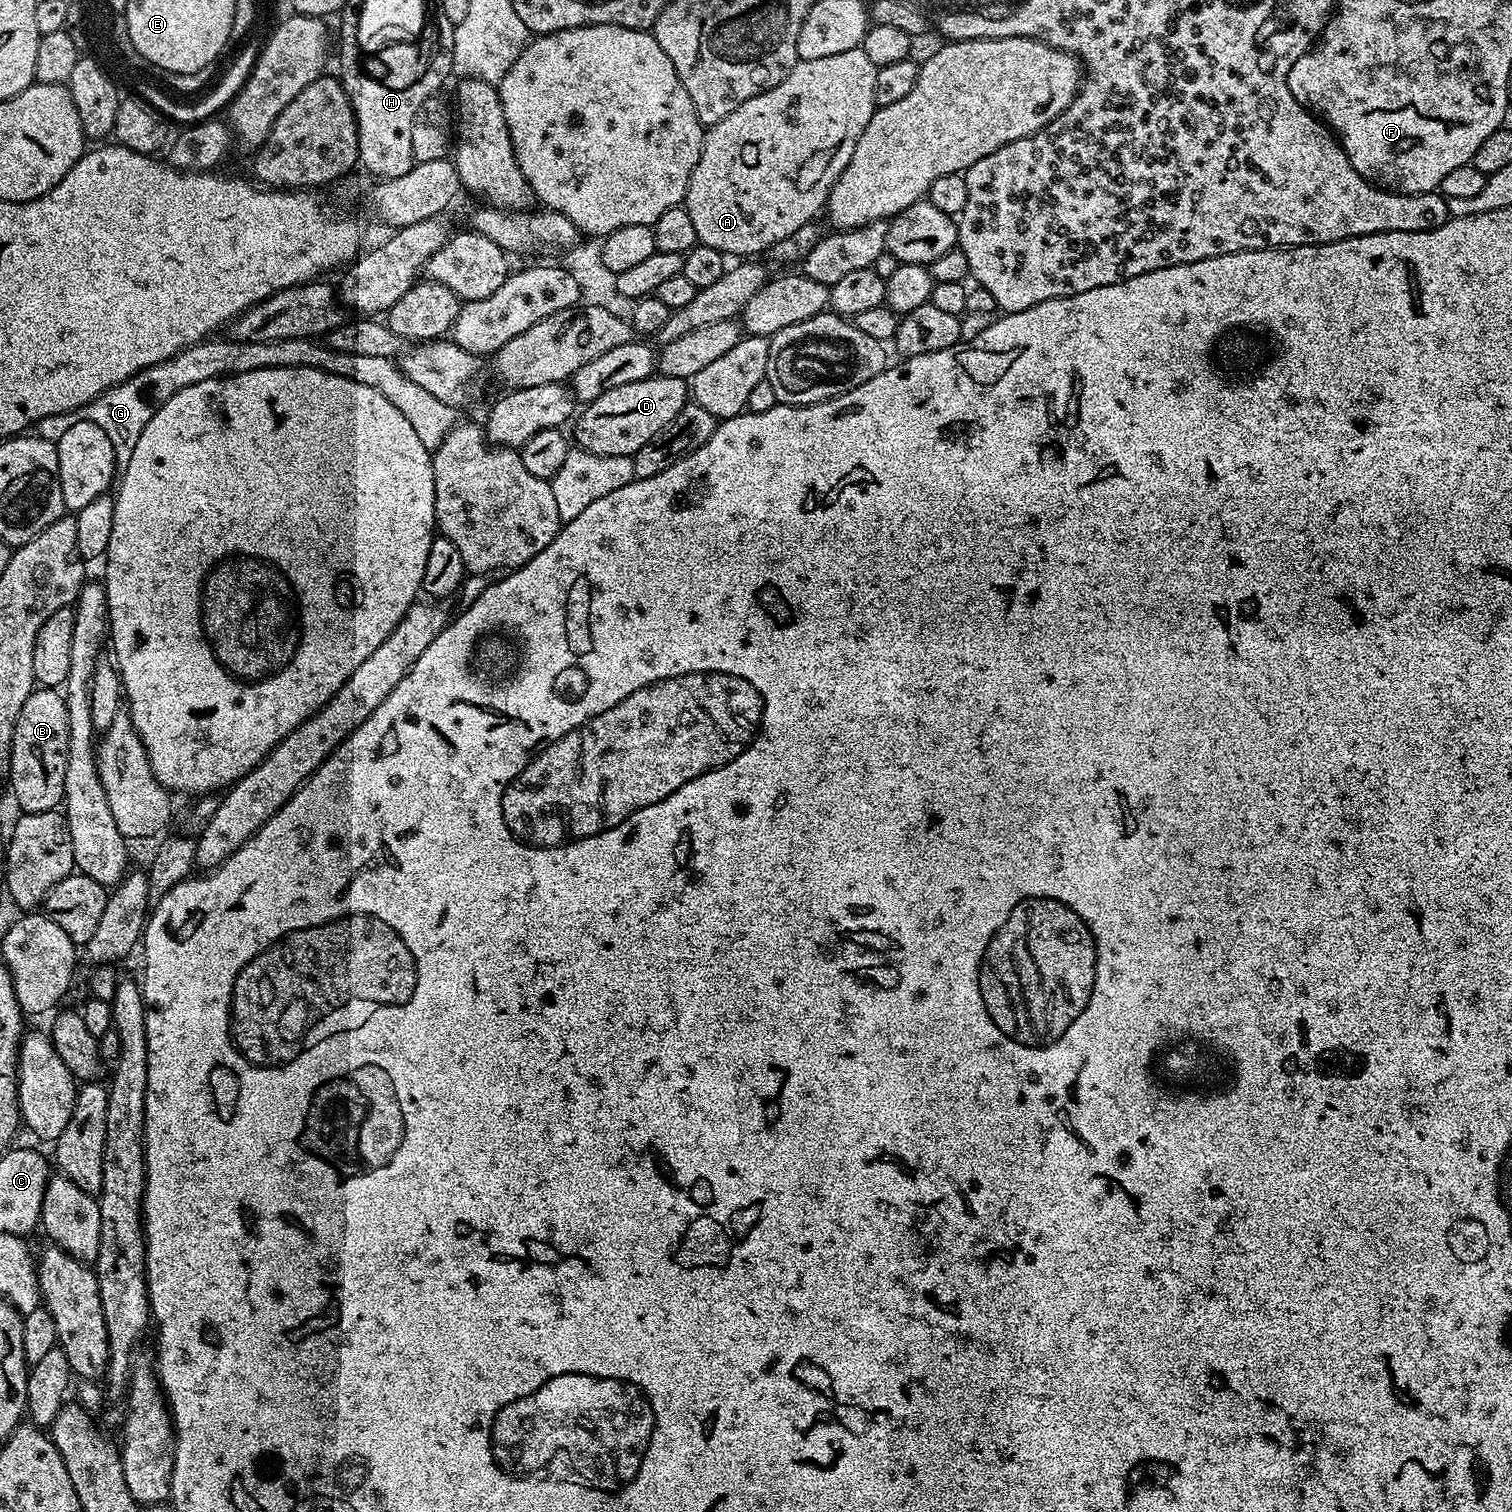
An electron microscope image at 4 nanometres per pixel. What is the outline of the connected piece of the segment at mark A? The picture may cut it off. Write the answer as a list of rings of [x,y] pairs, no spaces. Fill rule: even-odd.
[[[863,47],[845,50],[842,54],[830,54],[830,58],[797,59],[790,74],[786,74],[786,78],[782,78],[778,86],[754,98],[746,98],[746,102],[738,106],[738,110],[730,110],[730,114],[726,114],[722,122],[711,125],[704,133],[704,145],[698,162],[690,174],[690,182],[683,202],[683,207],[687,208],[694,222],[697,241],[729,257],[736,256],[732,258],[752,258],[760,254],[756,252],[767,253],[774,246],[774,242],[782,242],[782,238],[794,234],[794,230],[802,230],[802,226],[813,223],[819,217],[816,215],[819,212],[821,215],[825,211],[834,182],[840,177],[842,170],[846,170],[846,162],[850,162],[850,154],[854,154],[854,146],[858,146],[858,138],[862,138],[862,130],[866,130],[866,122],[870,122],[870,118],[876,113],[878,107],[874,98],[876,70],[876,64],[870,62],[870,58],[866,58]]]

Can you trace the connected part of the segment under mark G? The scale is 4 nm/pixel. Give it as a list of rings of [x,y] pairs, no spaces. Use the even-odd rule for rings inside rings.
[[[209,338],[201,343],[192,344],[189,348],[183,348],[169,360],[158,362],[134,374],[126,382],[106,390],[83,408],[83,419],[94,422],[94,426],[101,427],[110,438],[110,443],[114,446],[117,469],[123,470],[126,466],[130,466],[130,457],[134,455],[134,446],[142,430],[146,430],[146,422],[150,422],[150,418],[154,418],[162,402],[174,398],[178,390],[186,390],[186,386],[194,386],[194,382],[206,382],[219,376],[237,376],[250,370],[306,366],[314,370],[326,370],[326,374],[338,374],[342,378],[362,382],[362,386],[371,386],[372,389],[378,390],[378,394],[383,394],[410,421],[410,427],[418,433],[422,446],[426,446],[429,450],[442,446],[446,434],[450,434],[450,430],[458,422],[457,409],[451,408],[446,402],[438,402],[438,398],[434,398],[434,394],[430,394],[423,386],[410,382],[410,378],[406,378],[399,363],[393,358],[339,353],[316,338],[282,338],[274,342],[216,339],[220,338]]]

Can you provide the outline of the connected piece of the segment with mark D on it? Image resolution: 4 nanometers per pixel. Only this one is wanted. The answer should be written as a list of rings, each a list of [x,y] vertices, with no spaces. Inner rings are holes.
[[[653,374],[642,382],[626,382],[626,386],[614,386],[606,394],[587,401],[575,417],[576,440],[583,451],[599,456],[635,456],[658,430],[662,430],[674,418],[678,410],[689,403],[690,384],[677,376]]]

